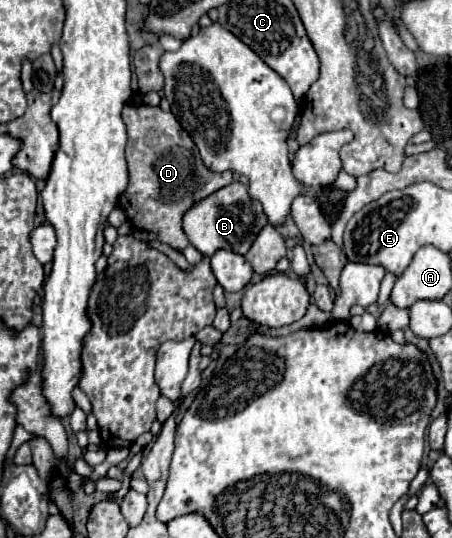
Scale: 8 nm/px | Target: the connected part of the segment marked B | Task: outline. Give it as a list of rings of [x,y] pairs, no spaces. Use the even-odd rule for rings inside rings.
[[[239,181],[211,193],[203,201],[195,203],[183,215],[183,231],[189,237],[189,243],[203,255],[211,257],[217,249],[229,249],[239,255],[245,255],[255,241],[257,233],[267,225],[267,217],[263,215],[263,207],[247,195],[247,187]]]

